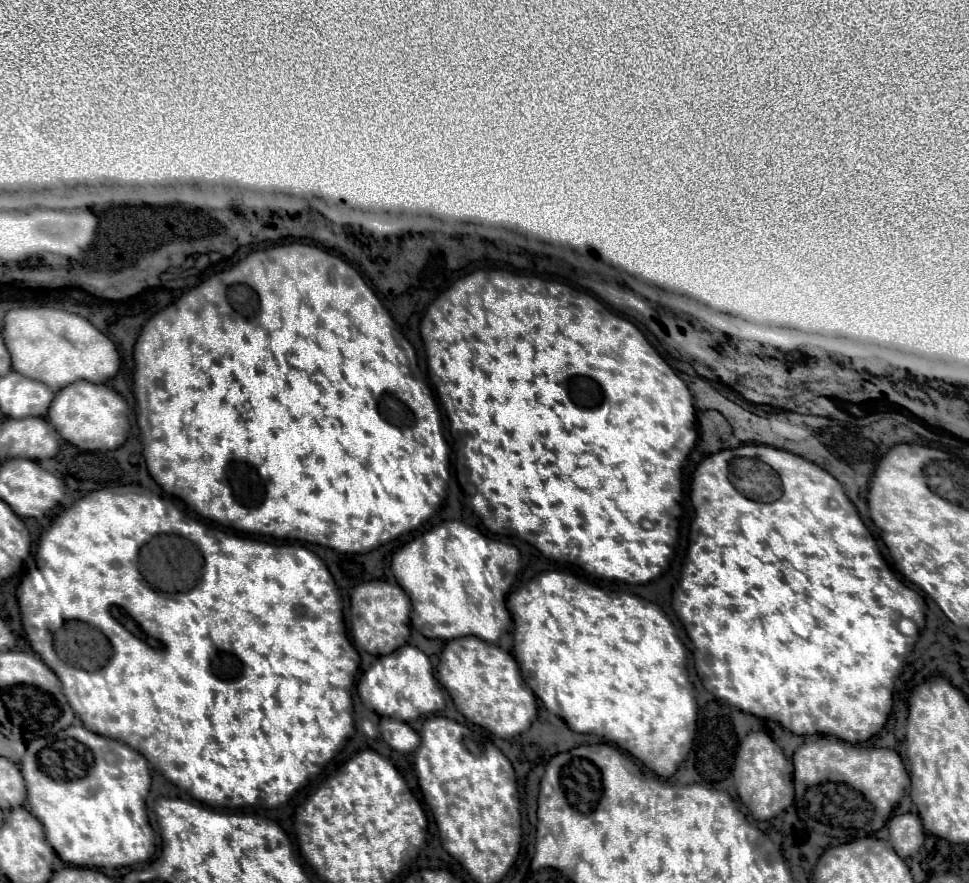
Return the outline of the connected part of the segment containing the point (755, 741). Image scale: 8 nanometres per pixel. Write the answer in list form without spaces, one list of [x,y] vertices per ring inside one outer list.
[[[751,732],[739,746],[735,760],[735,788],[755,820],[769,820],[794,803],[793,766],[765,732]]]

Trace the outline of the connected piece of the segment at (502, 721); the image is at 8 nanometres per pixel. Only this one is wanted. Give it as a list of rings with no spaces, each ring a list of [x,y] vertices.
[[[465,636],[465,638],[457,638],[457,640],[449,640],[441,652],[441,662],[439,662],[439,682],[443,684],[443,688],[451,694],[457,710],[473,724],[489,730],[491,734],[499,736],[499,738],[513,738],[519,736],[521,732],[525,732],[533,718],[537,716],[537,698],[533,694],[533,690],[525,684],[525,680],[521,678],[519,666],[515,662],[515,658],[501,650],[495,644],[485,644],[483,640],[477,640],[475,636]]]

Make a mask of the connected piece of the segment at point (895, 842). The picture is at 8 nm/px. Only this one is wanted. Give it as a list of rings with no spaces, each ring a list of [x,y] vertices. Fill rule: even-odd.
[[[915,812],[897,814],[889,820],[887,826],[889,826],[889,842],[901,858],[909,858],[919,852],[925,840],[925,830],[921,818]]]

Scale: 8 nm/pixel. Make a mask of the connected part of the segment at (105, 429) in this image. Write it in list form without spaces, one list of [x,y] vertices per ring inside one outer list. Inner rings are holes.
[[[85,380],[63,388],[55,396],[53,404],[49,406],[47,420],[55,426],[63,440],[81,450],[115,450],[125,442],[129,432],[125,400],[113,388],[105,384],[85,384]]]

